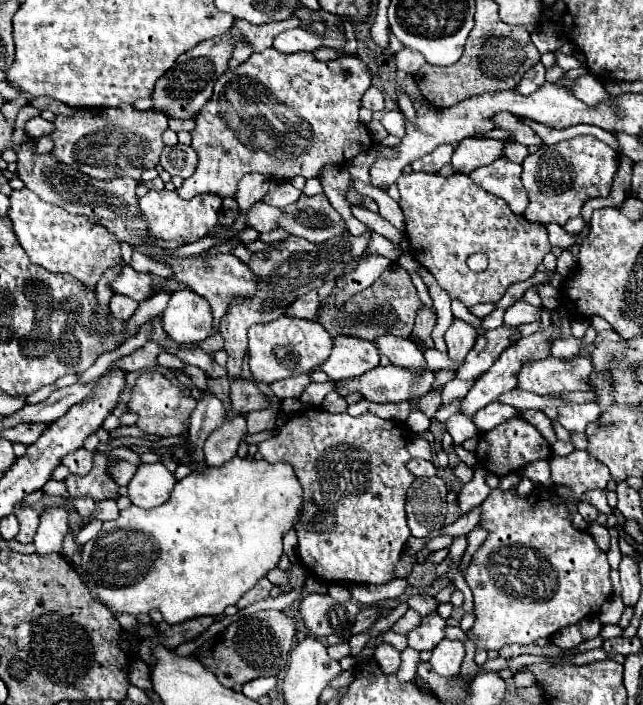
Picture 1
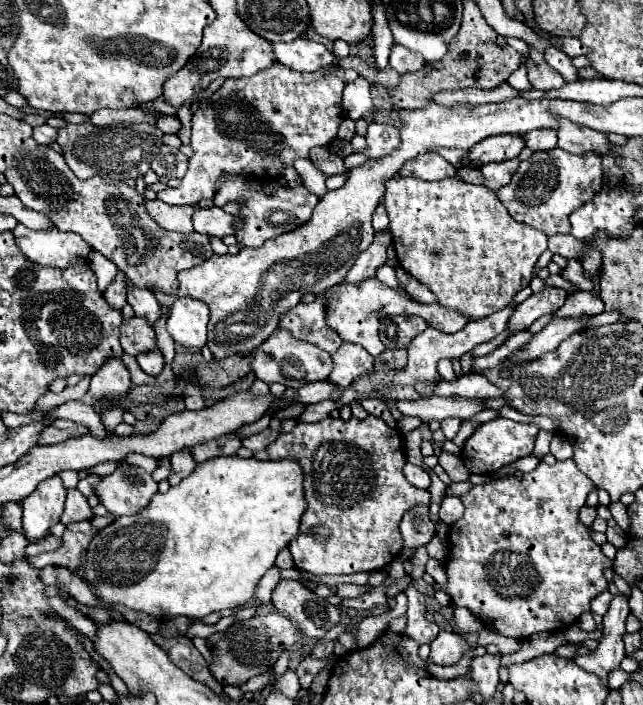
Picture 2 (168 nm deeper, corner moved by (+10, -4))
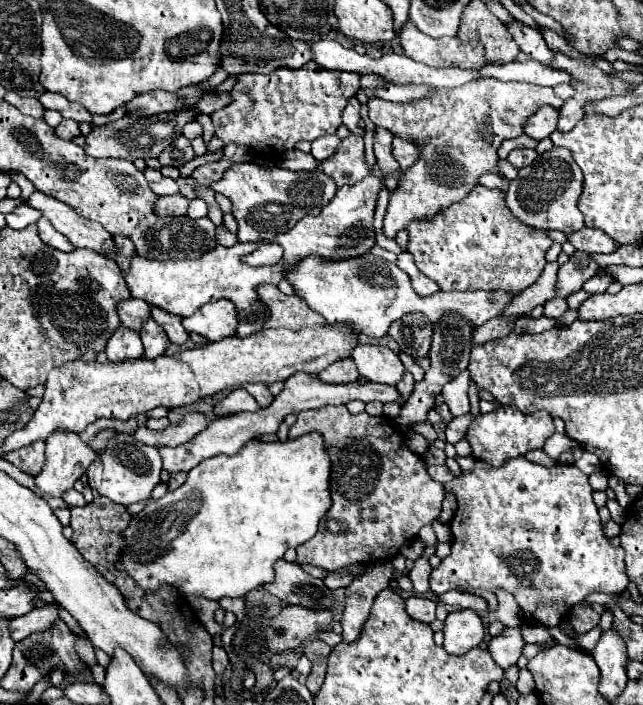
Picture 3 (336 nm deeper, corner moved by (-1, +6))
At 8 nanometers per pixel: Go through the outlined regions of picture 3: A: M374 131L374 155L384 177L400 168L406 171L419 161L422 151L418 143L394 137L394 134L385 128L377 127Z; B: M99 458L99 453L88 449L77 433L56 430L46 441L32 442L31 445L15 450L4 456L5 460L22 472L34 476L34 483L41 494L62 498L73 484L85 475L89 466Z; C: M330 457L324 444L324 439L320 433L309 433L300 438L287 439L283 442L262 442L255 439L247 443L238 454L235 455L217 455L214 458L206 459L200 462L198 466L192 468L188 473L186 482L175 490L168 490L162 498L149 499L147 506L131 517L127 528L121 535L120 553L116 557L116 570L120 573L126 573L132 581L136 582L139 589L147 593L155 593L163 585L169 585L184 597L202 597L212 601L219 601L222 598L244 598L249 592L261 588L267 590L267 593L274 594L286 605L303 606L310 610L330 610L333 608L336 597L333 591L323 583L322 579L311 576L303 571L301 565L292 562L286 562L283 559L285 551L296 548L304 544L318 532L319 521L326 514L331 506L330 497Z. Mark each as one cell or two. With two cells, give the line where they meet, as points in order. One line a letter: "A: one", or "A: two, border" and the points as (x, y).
A: two, border (393, 136), (391, 140), (392, 154), (400, 167)
B: two, border (46, 441), (44, 461), (38, 472), (33, 475)
C: two, border (282, 559), (273, 566), (273, 578), (261, 586)

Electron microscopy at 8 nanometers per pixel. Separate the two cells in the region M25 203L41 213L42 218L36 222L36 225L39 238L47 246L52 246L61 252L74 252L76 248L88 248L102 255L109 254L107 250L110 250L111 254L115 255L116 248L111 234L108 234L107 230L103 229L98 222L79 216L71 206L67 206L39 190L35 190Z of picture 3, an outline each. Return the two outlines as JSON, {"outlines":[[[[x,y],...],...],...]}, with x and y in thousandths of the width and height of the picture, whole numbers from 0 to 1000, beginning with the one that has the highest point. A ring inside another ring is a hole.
{"outlines":[[[[54,270],[39,288],[64,302],[118,352],[137,352],[159,362],[170,360],[166,355],[171,355],[179,362],[180,352],[173,332],[152,315],[123,306],[110,292],[61,270]]],[[[64,309],[56,315],[59,323],[59,333],[73,349],[81,349],[87,355],[95,357],[115,357],[118,350],[107,343],[104,335],[90,329],[87,323],[79,319],[79,315],[72,313],[70,309]]]]}

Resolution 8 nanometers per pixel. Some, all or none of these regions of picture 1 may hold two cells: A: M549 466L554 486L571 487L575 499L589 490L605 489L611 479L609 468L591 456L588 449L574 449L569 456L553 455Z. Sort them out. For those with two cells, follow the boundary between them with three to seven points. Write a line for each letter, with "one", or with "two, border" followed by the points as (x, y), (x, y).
A: one

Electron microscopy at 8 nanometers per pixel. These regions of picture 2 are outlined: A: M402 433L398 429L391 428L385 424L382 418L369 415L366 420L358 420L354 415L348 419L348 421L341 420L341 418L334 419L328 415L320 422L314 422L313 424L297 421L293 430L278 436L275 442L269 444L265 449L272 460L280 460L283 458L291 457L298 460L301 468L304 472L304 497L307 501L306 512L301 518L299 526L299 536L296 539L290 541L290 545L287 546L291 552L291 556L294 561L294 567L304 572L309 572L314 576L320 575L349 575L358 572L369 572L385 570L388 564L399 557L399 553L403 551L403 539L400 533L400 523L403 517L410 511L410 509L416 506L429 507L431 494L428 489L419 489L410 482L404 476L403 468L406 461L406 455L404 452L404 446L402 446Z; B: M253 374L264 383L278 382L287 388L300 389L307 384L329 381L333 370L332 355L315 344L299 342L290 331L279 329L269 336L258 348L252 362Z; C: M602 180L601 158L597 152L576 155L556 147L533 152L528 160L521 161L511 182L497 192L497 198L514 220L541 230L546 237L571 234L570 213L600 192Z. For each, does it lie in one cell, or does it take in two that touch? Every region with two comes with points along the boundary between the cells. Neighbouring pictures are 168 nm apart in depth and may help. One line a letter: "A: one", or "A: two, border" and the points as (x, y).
A: one
B: one
C: one

